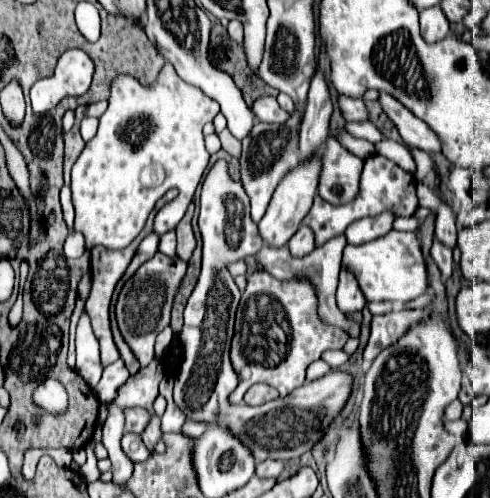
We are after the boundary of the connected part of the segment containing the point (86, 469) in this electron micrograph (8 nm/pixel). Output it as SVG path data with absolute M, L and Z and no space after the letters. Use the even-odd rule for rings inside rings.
M91 441L87 444L88 446L85 447L87 460L85 464L80 467L80 475L82 475L82 478L86 480L86 482L94 482L94 480L98 480L100 478L100 470L98 470L97 466L97 458L94 454L94 445L95 442Z

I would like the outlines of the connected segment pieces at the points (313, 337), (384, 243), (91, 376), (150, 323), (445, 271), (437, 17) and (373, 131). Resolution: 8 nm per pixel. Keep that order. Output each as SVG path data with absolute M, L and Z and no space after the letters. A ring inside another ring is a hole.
M256 270L248 276L248 286L242 294L242 300L240 300L240 308L238 308L238 314L236 314L236 332L234 332L234 338L232 338L232 352L230 352L230 358L232 358L232 364L234 364L234 370L238 372L238 378L240 378L240 384L229 396L230 404L242 404L242 396L246 394L246 390L252 386L252 384L258 384L258 382L264 382L272 388L276 388L280 392L280 396L288 396L290 392L294 392L296 388L300 388L304 382L306 382L306 368L318 360L322 356L324 350L328 348L344 348L346 340L350 336L346 336L346 332L342 332L342 328L334 328L332 324L322 324L322 318L318 316L318 294L314 292L314 286L308 284L308 280L276 280L274 276L270 276L266 270Z
M388 232L386 236L360 244L360 246L346 246L342 266L352 270L358 278L358 284L368 302L374 300L388 300L406 304L430 288L428 264L422 254L420 240L414 232Z
M82 314L76 330L76 372L84 376L91 388L99 382L103 366L99 358L99 343L94 338L94 332L90 328L90 320L86 314Z
M158 252L154 258L142 264L142 268L122 286L122 292L116 302L116 318L118 318L118 326L124 340L128 342L128 346L132 348L132 352L136 354L142 366L154 360L154 340L170 324L172 304L184 276L186 276L184 260L170 258Z
M434 238L432 248L430 248L430 256L432 256L432 260L436 262L436 266L440 268L442 276L444 276L444 278L450 278L450 274L452 274L452 266L454 266L452 250L446 248L442 242L438 242L438 240Z
M438 6L426 8L420 12L420 30L424 40L436 42L436 40L442 40L450 32L450 22L446 20L444 12L438 10Z
M348 122L346 130L354 136L354 138L364 138L372 144L376 144L378 140L384 138L384 134L372 124L372 122Z

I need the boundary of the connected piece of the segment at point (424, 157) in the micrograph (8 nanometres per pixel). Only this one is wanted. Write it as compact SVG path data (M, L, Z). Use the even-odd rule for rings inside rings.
M412 150L412 156L414 156L416 164L418 164L418 170L416 170L414 176L416 176L418 182L422 182L434 170L434 162L426 152L420 152L420 150Z

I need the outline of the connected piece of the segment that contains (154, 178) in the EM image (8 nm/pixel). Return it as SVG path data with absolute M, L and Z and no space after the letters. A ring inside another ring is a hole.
M172 64L162 68L156 84L152 86L142 86L134 76L116 76L110 84L108 102L110 106L100 118L96 136L86 144L72 166L72 202L76 210L72 230L86 238L88 250L94 246L106 246L110 250L126 248L142 232L156 202L170 188L184 188L180 184L186 184L186 190L198 188L210 160L202 128L220 112L220 106L212 98L206 98L198 88L186 84L174 72Z

